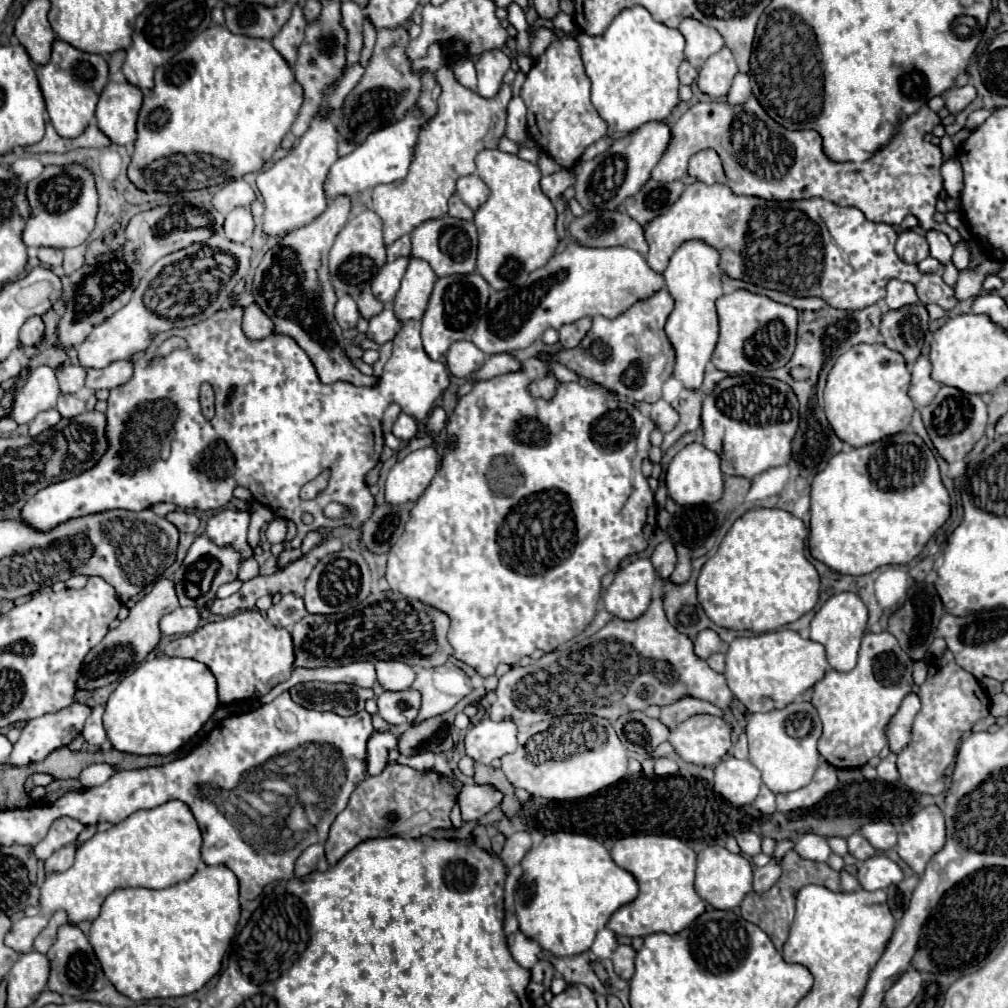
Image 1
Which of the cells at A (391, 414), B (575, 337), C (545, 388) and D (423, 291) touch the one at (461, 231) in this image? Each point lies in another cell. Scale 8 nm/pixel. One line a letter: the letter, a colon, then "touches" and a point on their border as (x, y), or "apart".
A: apart
B: apart
C: apart
D: touches (428, 264)

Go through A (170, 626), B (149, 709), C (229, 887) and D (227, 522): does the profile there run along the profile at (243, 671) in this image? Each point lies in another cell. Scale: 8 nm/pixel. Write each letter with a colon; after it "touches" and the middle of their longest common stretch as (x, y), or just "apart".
A: touches (187, 633)
B: touches (204, 665)
C: apart
D: apart

